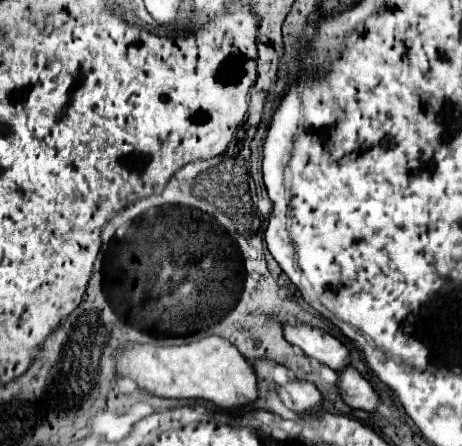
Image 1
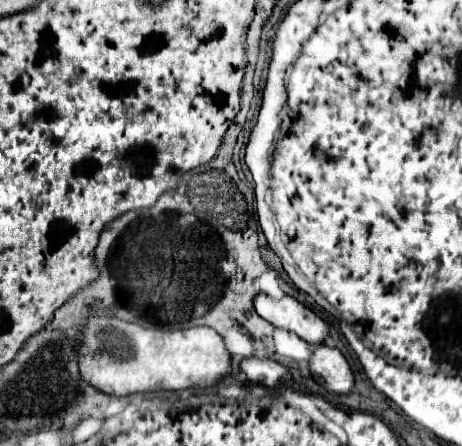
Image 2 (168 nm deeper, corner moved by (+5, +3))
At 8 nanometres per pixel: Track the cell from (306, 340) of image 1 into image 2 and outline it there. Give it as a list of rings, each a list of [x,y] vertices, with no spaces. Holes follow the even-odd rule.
[[[265,293],[253,297],[255,311],[275,327],[283,327],[287,331],[297,333],[311,345],[319,345],[327,339],[327,323],[317,317],[311,309],[299,303],[295,297],[285,295],[281,299],[273,299]]]

